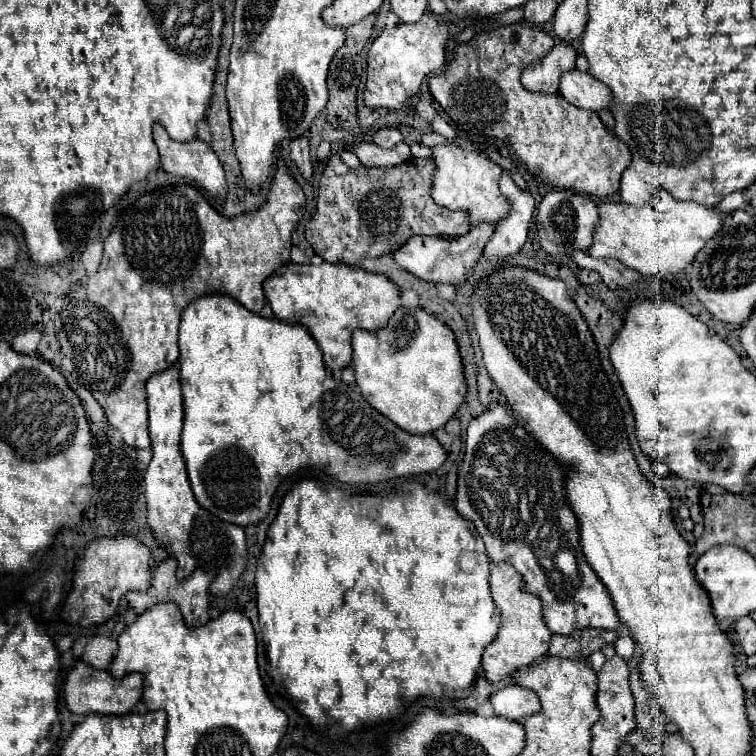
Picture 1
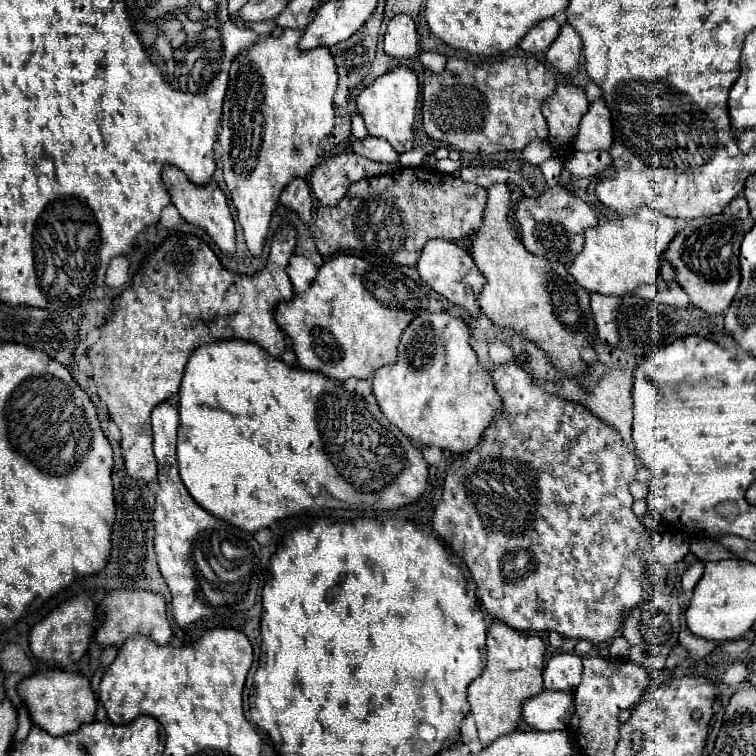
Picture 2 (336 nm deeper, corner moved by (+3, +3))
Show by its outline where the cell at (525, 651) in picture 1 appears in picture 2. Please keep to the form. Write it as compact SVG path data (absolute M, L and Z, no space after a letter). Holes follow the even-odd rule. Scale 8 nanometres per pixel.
M494 619L488 629L486 649L488 649L486 669L468 687L468 699L472 713L476 717L476 727L482 745L490 745L494 739L518 727L522 701L538 695L544 689L542 669L546 653L546 647L538 635L526 631L514 631L514 627L504 625L500 619Z

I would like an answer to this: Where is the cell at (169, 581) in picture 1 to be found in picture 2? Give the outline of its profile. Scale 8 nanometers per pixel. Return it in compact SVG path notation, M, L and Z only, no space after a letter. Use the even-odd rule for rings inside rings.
M114 589L102 601L104 623L96 629L96 641L102 645L120 647L132 635L146 635L160 645L168 645L172 639L172 629L166 619L166 601L160 593L154 591L136 591L136 589Z

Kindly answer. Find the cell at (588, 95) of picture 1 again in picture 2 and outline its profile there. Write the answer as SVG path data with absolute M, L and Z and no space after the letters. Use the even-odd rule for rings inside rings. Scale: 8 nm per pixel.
M604 99L592 101L588 113L582 115L580 131L574 141L578 151L602 151L610 149L612 145L612 121L610 111Z

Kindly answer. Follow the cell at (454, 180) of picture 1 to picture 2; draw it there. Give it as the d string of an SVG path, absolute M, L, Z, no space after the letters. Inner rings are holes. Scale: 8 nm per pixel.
M492 183L488 187L480 229L472 237L472 259L486 279L480 293L480 307L498 327L522 331L526 339L536 341L564 373L582 373L586 363L580 359L580 349L592 345L596 333L590 311L590 293L584 287L578 287L578 281L570 277L564 265L554 265L546 257L532 255L522 247L510 211L508 185Z

